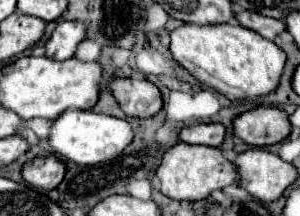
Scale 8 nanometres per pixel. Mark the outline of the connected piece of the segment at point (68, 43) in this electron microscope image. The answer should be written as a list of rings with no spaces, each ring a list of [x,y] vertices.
[[[59,22],[51,38],[47,40],[47,56],[55,60],[67,60],[75,54],[77,46],[87,38],[87,24],[85,22]]]

